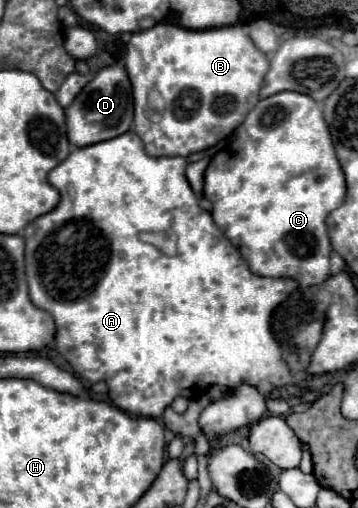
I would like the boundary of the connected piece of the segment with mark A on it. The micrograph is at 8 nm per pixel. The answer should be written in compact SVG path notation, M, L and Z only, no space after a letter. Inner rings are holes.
M127 131L115 139L101 141L87 147L77 147L69 153L69 157L59 163L49 173L49 183L59 189L61 201L59 205L37 217L23 229L25 239L25 275L29 283L29 297L39 307L53 315L55 321L55 343L61 357L69 361L73 371L87 379L89 383L105 381L109 385L109 397L113 403L139 417L161 417L163 409L171 405L171 401L179 395L183 397L201 397L211 385L225 385L235 389L243 383L253 385L259 393L271 395L273 391L287 387L293 381L293 373L283 361L281 345L275 341L271 333L271 313L279 303L283 303L293 291L297 291L295 279L271 279L259 277L247 269L241 253L231 245L231 241L223 235L223 231L215 225L211 213L199 207L199 197L193 193L187 177L185 177L187 159L185 157L149 157L143 149L143 143L133 131ZM145 233L157 233L153 241L145 241Z

